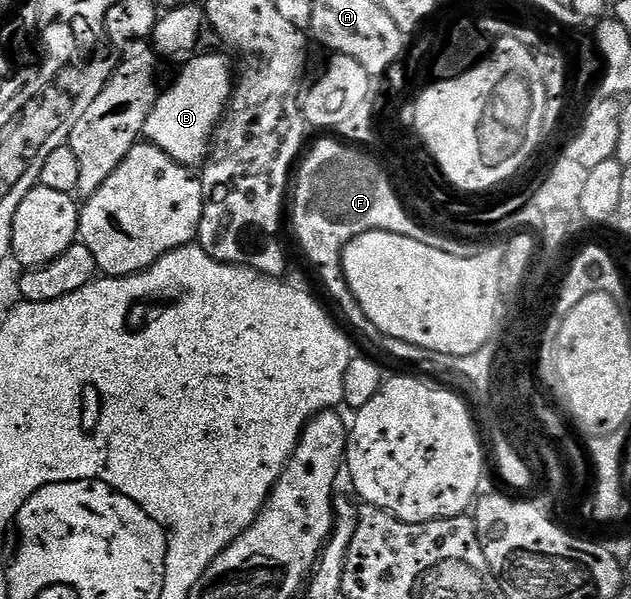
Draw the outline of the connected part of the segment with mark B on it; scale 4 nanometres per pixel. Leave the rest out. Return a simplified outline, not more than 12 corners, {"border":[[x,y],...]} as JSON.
{"border":[[222,54],[178,68],[143,130],[189,168],[208,158],[231,102]]}

